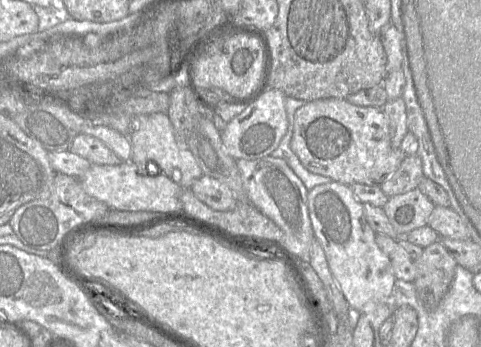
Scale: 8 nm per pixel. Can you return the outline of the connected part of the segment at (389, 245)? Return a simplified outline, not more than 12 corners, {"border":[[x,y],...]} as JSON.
{"border":[[376,234],[395,278],[414,282],[416,268],[397,239]]}

